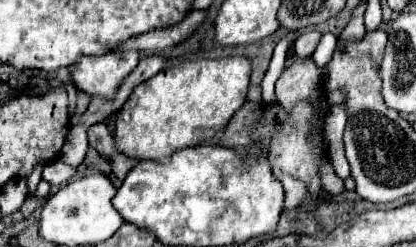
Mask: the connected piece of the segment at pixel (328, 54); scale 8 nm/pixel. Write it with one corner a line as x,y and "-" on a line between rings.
327,33
327,35
323,35
323,37
321,37
321,41
319,41
319,45
317,45
315,53
311,55
311,59
315,61
315,65
317,65
317,67
321,67
321,69
323,69
323,67
329,63
329,59
333,57
335,45
337,45
337,37
335,37
335,35

